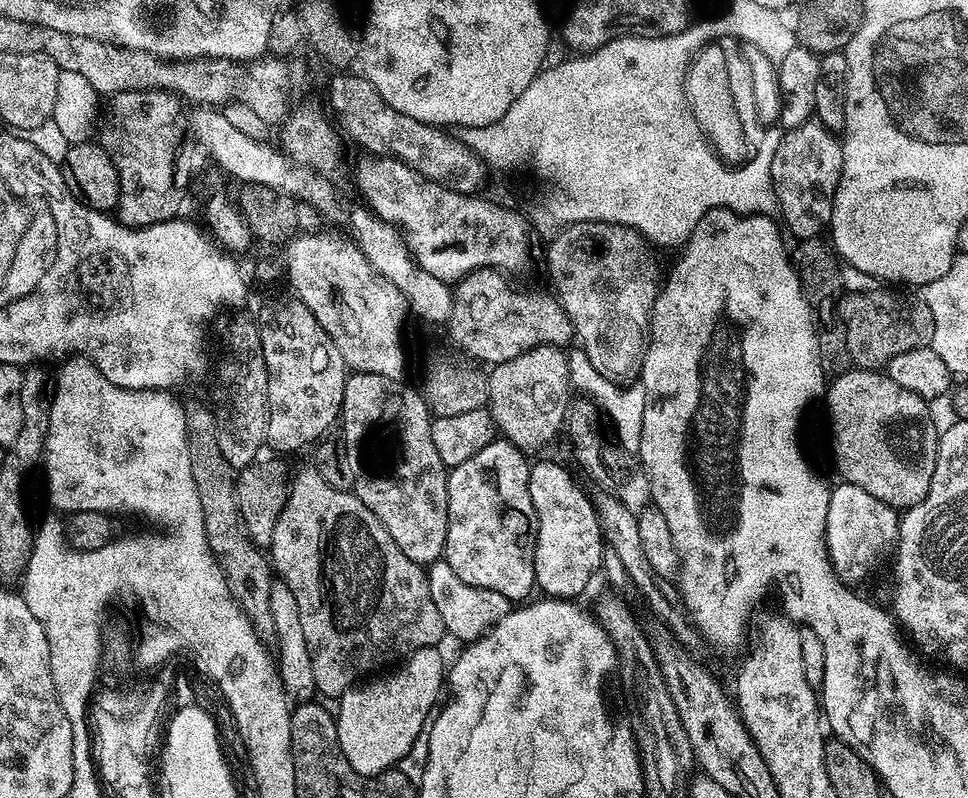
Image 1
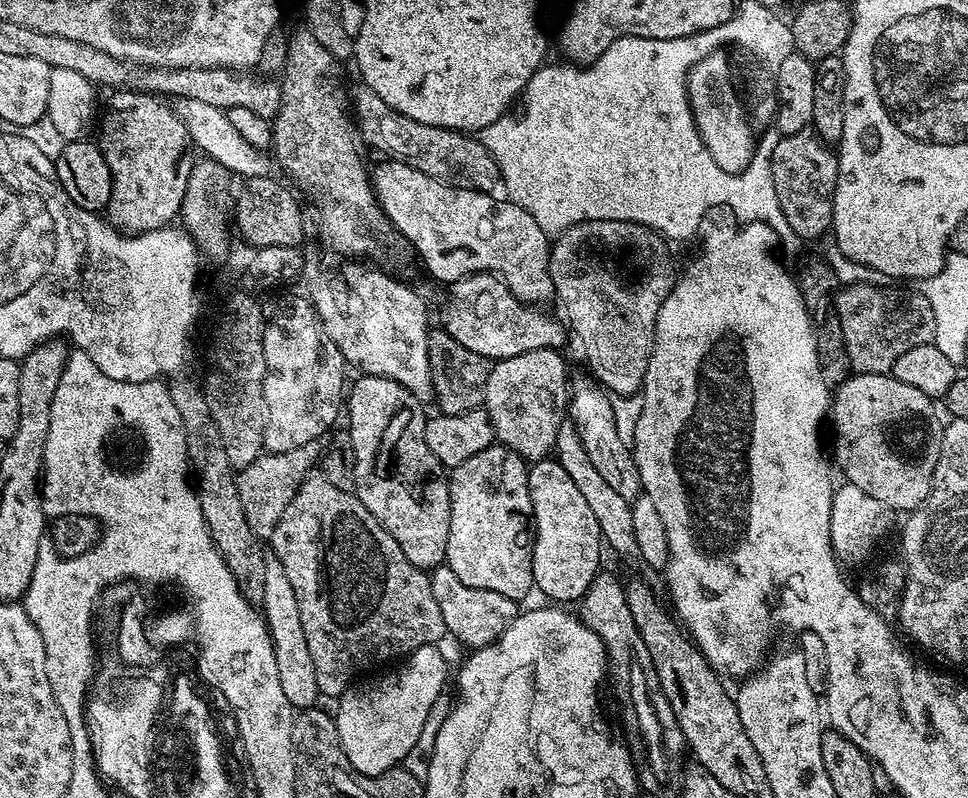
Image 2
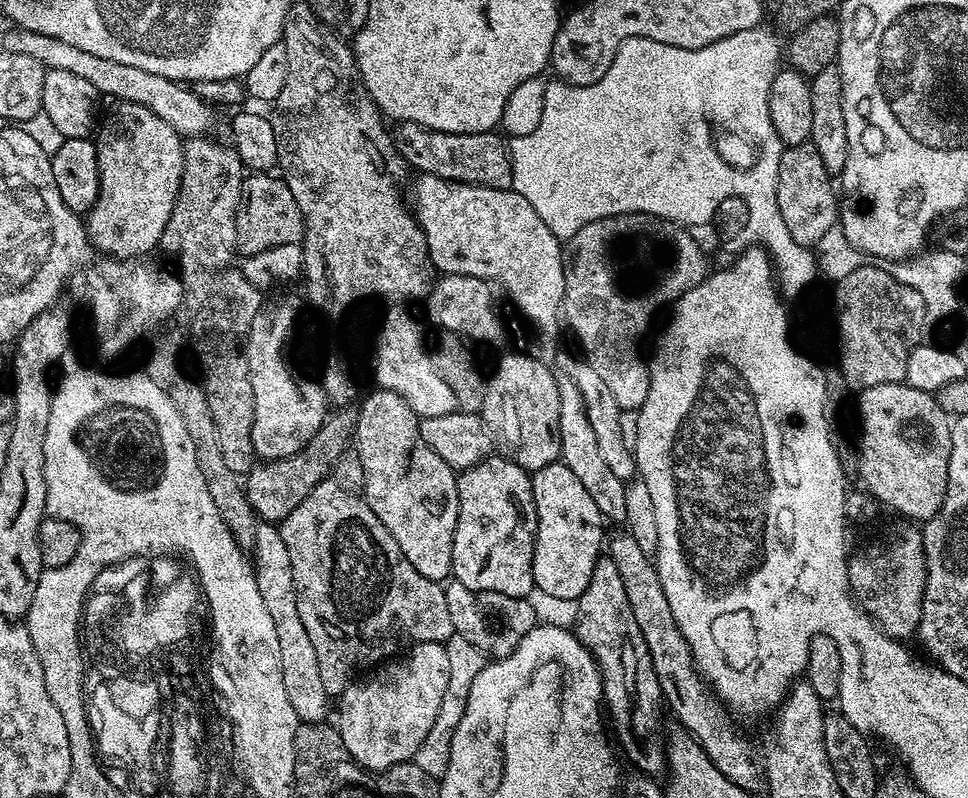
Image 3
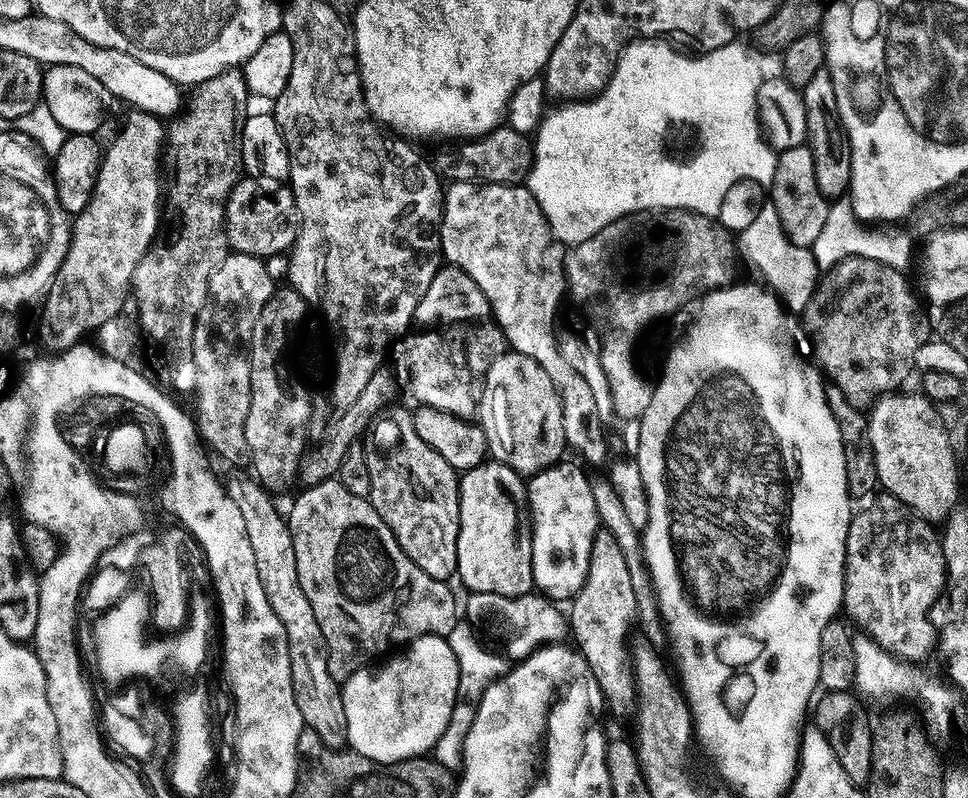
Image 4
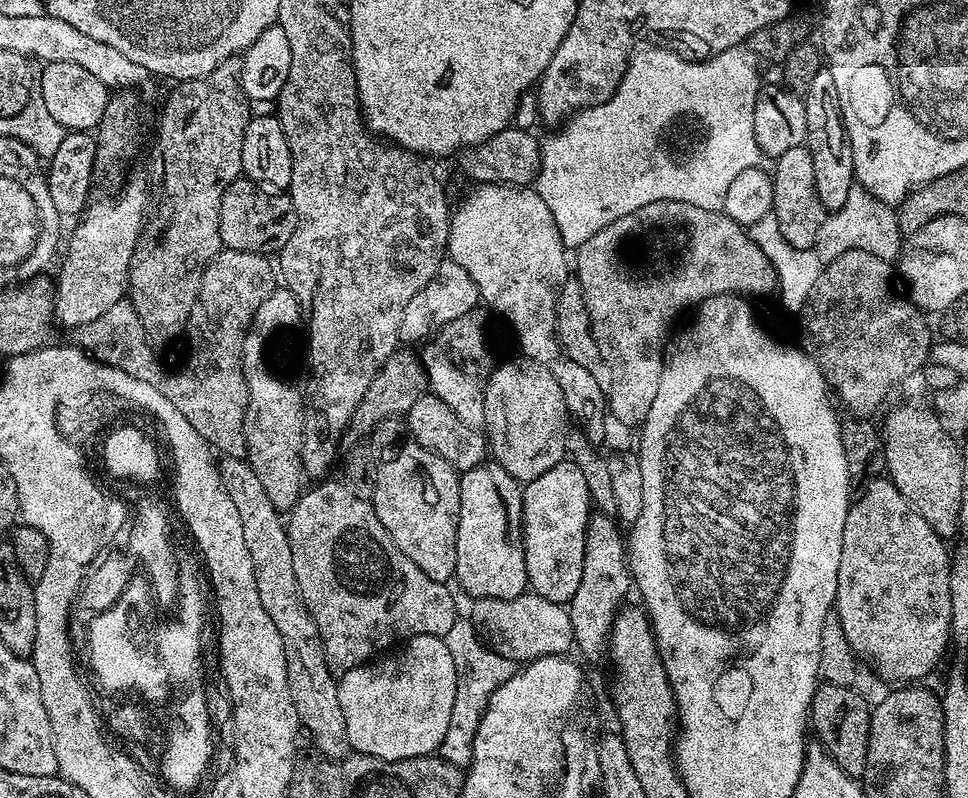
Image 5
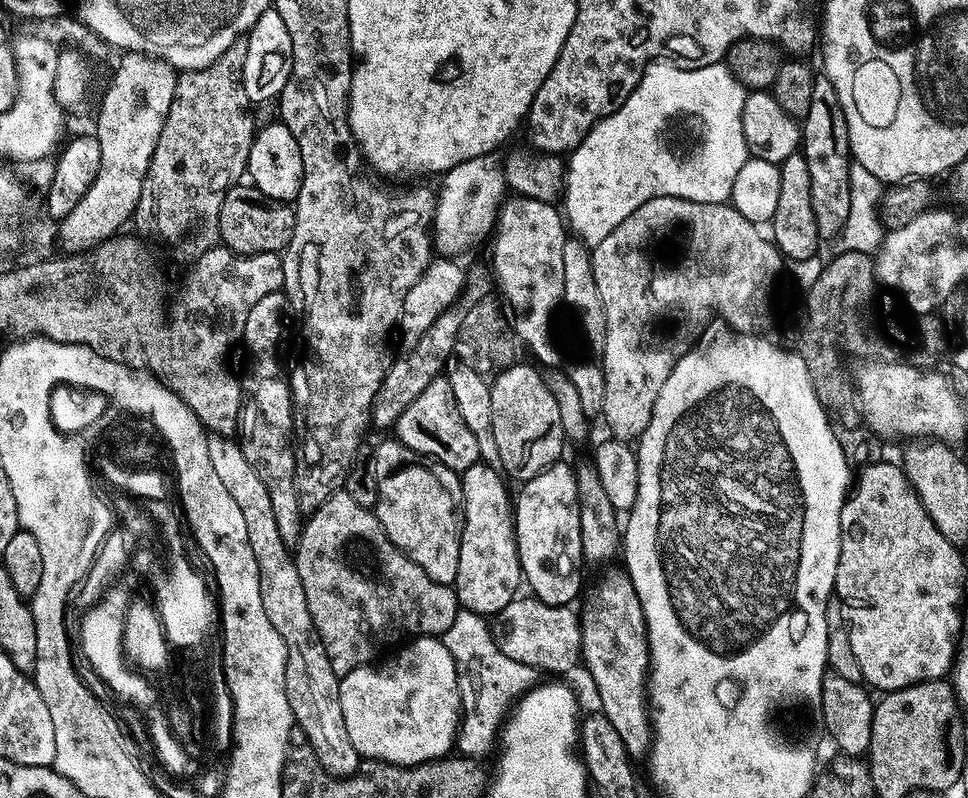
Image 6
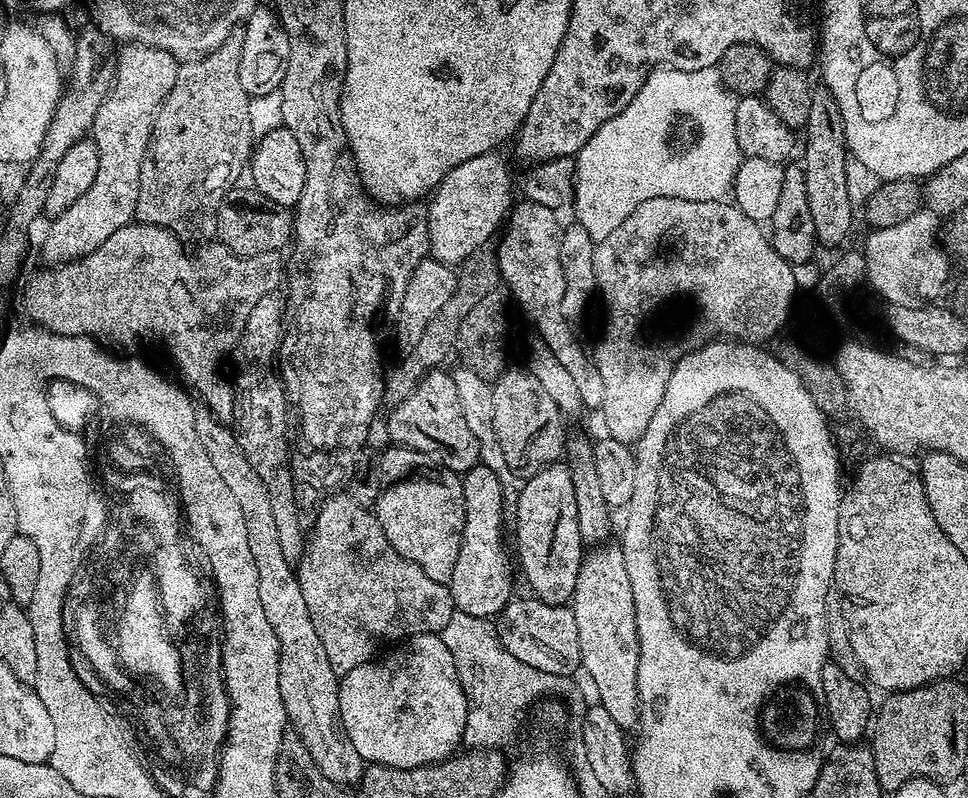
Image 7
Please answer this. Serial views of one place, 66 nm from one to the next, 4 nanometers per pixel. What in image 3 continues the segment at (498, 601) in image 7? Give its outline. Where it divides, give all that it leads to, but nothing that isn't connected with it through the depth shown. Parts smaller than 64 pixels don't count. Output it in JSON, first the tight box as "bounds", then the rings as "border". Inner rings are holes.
{"bounds":[452,454,536,597],"border":[[[489,454],[473,468],[459,473],[458,526],[454,530],[452,576],[472,591],[494,591],[531,597],[532,559],[536,549],[536,507],[532,478],[505,456]]]}

